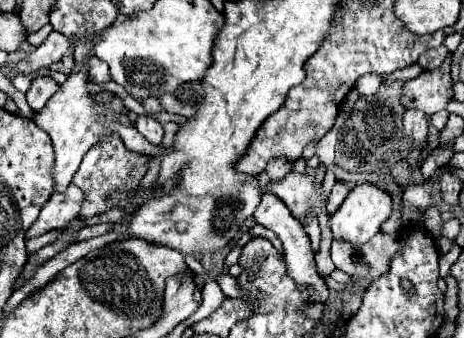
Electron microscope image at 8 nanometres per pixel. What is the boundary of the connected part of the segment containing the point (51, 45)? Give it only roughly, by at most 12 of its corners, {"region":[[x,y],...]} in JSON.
{"region":[[53,30],[31,56],[17,62],[19,74],[59,62],[79,38]]}

